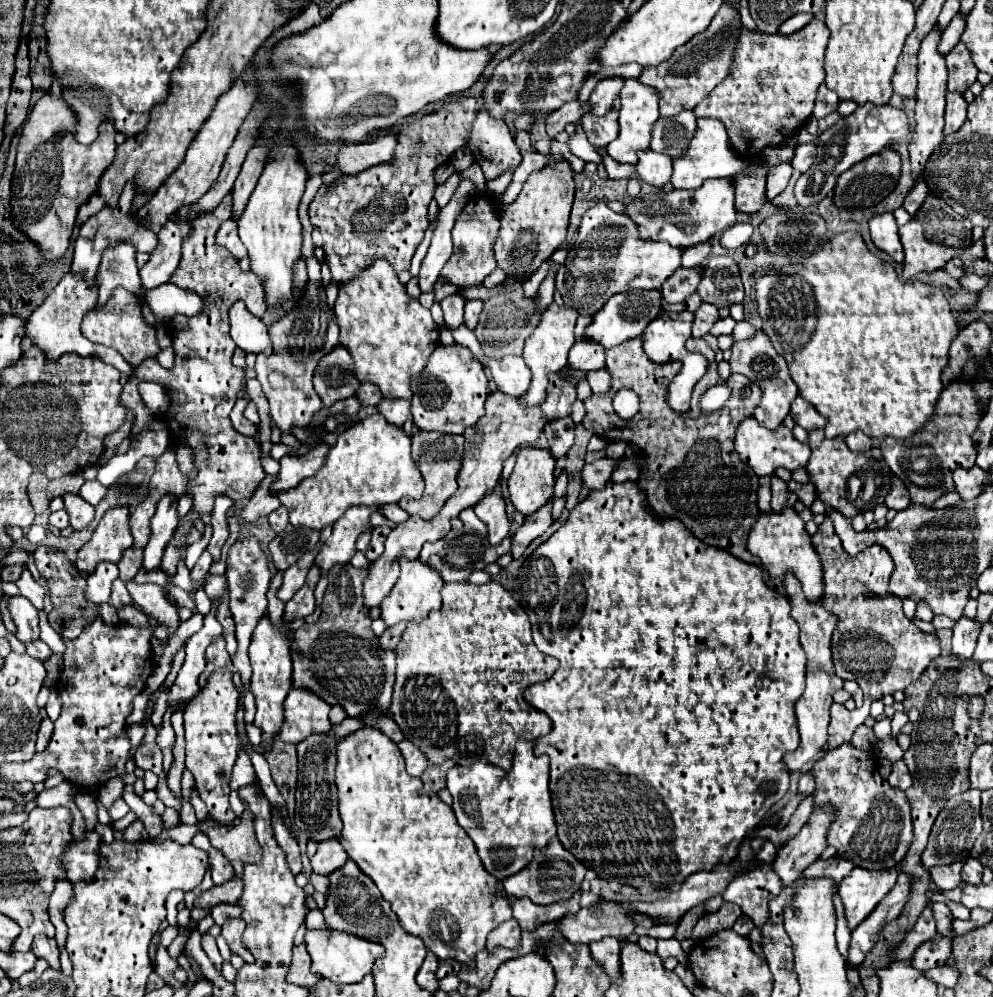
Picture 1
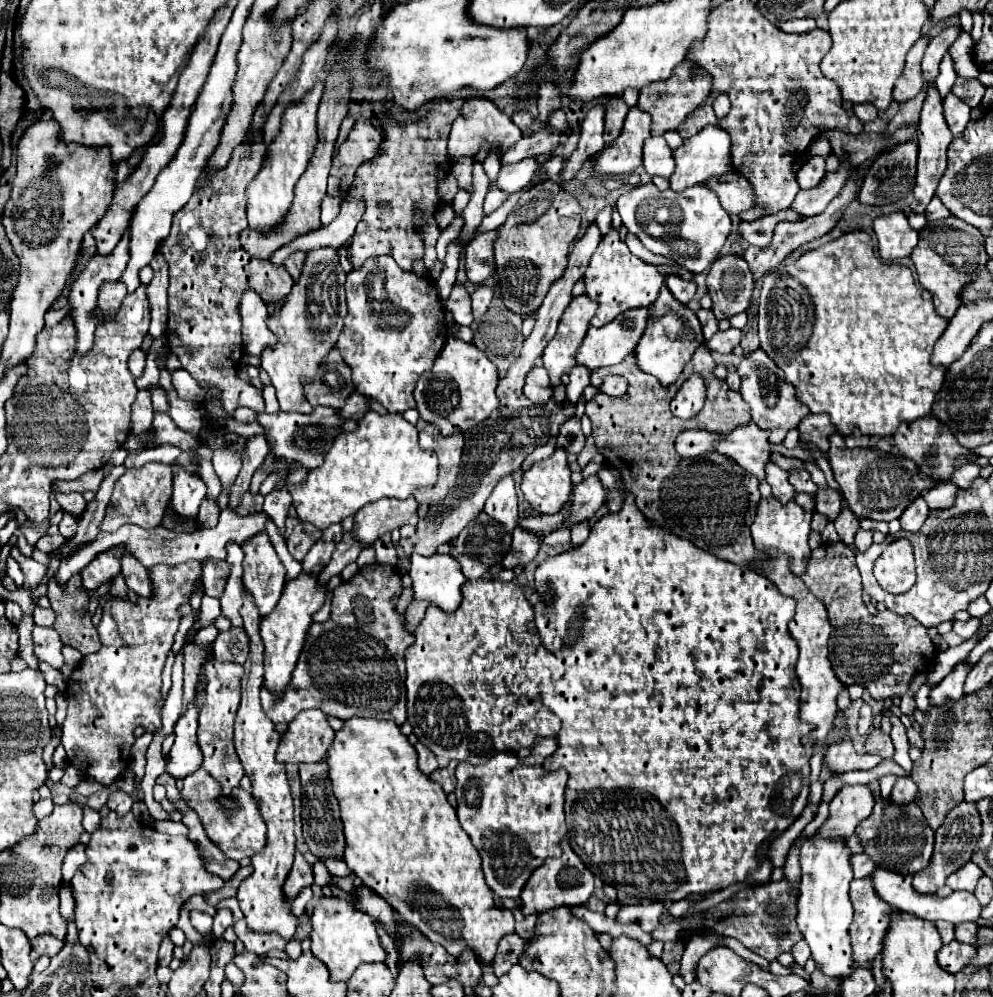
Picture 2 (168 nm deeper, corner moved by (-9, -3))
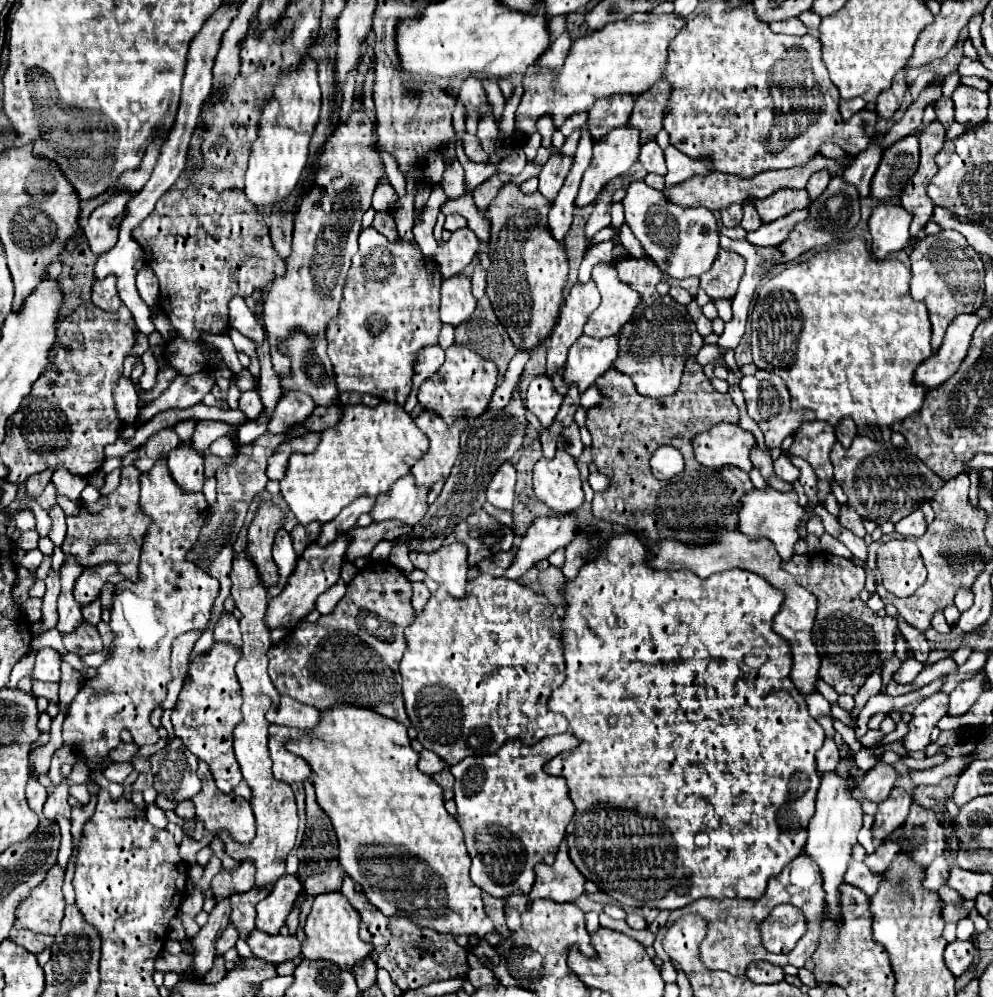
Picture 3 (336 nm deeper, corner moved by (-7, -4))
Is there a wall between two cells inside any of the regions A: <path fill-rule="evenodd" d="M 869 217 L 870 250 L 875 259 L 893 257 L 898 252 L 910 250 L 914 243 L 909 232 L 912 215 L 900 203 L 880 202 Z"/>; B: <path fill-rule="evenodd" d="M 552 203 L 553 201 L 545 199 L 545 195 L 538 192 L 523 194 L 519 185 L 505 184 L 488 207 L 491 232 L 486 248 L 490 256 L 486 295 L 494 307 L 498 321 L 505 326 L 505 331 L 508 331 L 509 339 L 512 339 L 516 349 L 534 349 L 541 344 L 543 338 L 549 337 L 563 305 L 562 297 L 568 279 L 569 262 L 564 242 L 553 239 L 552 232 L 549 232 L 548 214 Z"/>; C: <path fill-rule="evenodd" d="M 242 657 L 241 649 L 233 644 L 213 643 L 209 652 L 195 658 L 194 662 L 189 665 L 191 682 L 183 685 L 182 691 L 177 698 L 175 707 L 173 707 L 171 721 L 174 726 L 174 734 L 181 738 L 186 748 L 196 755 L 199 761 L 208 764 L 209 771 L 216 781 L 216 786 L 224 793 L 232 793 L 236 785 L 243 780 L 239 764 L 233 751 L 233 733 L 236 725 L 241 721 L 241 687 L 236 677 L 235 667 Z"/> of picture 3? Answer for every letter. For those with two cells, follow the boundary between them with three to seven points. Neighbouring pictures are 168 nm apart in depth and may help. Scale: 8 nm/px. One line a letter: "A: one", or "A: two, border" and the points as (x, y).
A: one
B: one
C: one

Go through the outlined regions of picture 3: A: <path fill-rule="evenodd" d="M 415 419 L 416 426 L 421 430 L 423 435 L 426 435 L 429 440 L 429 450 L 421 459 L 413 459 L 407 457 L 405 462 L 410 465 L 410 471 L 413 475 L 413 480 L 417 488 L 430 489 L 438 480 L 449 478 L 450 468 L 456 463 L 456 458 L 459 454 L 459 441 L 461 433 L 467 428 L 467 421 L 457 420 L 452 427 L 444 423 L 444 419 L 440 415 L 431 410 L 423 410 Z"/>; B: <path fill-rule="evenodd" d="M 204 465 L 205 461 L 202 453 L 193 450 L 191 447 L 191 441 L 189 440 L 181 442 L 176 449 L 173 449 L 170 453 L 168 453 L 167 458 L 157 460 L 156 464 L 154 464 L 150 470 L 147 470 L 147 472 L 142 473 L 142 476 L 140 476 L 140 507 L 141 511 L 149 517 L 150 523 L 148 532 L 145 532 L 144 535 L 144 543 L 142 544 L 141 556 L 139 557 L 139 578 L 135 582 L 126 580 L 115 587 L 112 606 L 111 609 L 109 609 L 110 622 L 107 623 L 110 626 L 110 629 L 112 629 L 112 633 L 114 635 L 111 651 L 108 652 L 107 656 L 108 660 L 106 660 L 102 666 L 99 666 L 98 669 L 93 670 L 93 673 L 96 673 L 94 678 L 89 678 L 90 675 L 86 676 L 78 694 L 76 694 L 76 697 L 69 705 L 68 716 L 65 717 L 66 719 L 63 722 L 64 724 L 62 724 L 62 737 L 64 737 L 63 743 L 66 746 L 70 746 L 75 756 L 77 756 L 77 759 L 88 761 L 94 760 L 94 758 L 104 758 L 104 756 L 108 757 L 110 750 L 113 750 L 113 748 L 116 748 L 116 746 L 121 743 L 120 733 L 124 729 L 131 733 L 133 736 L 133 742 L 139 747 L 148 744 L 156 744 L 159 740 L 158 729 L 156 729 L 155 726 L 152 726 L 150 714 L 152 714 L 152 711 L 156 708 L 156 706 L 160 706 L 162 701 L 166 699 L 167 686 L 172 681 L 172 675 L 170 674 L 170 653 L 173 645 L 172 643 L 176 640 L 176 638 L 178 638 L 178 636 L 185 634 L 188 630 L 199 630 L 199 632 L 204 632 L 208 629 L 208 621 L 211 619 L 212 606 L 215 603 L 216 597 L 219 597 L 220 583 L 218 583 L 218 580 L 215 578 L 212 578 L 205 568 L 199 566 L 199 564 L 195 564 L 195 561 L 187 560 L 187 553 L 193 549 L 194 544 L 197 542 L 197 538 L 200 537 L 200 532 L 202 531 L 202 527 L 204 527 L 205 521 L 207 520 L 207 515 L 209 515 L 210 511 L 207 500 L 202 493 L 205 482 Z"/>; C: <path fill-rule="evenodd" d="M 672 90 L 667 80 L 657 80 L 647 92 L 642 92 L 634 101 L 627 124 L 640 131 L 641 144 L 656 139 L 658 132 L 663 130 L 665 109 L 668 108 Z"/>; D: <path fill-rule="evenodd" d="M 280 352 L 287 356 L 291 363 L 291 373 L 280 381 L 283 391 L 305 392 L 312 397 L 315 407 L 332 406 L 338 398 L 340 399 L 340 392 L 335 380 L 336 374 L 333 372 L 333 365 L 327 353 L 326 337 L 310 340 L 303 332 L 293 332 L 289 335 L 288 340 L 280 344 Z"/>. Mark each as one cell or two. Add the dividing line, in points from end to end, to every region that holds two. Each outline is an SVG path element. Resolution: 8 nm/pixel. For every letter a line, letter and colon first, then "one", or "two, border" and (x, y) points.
A: one
B: two, border (165, 459), (171, 478), (180, 487), (186, 491), (201, 492)
C: one
D: one

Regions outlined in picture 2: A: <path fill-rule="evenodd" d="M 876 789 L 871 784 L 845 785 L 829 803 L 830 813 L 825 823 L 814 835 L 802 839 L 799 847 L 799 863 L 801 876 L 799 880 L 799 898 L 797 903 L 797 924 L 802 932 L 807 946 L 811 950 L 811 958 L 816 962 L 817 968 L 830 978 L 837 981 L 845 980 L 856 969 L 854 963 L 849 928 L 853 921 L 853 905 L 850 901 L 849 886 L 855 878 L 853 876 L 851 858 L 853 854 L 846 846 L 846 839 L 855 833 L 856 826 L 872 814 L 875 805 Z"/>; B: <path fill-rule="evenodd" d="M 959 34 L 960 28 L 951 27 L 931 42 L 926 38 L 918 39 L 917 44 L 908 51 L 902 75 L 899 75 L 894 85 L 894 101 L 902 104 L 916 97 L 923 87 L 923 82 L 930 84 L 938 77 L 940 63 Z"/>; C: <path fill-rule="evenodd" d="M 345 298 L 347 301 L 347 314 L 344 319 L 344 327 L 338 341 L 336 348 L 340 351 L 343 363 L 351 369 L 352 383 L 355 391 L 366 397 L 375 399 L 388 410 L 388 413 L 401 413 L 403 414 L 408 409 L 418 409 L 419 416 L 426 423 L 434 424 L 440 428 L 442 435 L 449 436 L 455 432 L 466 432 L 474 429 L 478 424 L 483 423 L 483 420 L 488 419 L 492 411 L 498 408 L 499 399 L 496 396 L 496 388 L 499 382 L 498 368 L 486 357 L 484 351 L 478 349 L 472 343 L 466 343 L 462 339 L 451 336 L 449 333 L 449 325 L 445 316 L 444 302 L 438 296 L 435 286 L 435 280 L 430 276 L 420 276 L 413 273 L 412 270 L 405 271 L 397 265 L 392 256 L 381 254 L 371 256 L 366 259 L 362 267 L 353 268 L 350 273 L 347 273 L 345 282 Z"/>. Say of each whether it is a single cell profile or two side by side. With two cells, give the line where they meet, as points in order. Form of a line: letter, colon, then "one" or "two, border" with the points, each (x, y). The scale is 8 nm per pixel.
A: two, border (818, 831), (832, 837), (841, 837), (845, 840)
B: two, border (929, 42), (920, 59), (923, 81)
C: two, border (449, 334), (432, 366), (415, 382), (412, 392), (415, 406)

